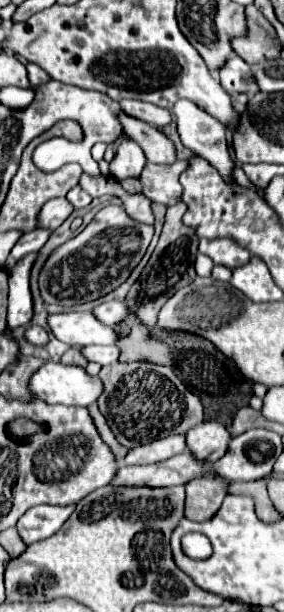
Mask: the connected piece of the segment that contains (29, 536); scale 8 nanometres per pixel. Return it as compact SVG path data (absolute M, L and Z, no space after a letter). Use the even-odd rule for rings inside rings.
M35 506L29 508L17 522L17 530L21 534L21 538L25 540L25 544L33 544L39 540L45 540L49 536L53 536L63 522L71 516L71 512L75 510L75 506Z

